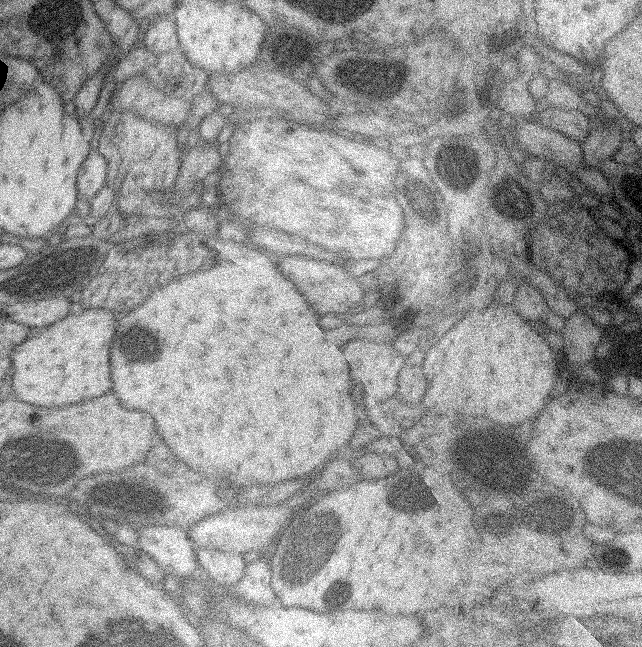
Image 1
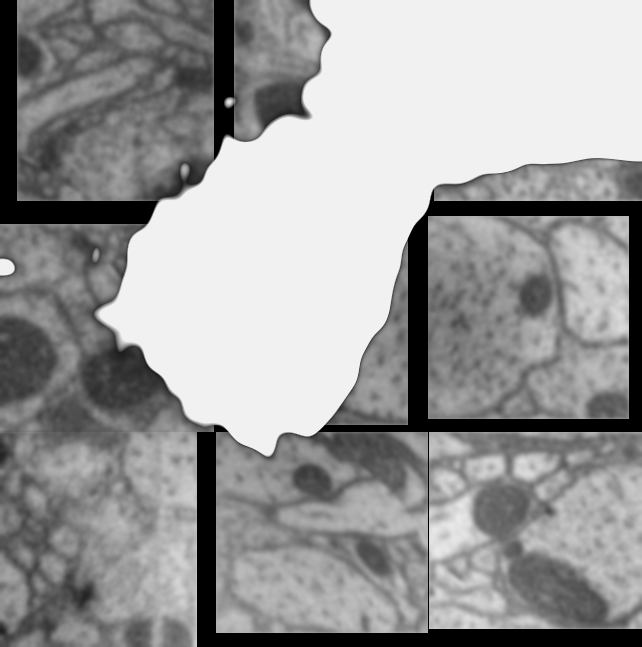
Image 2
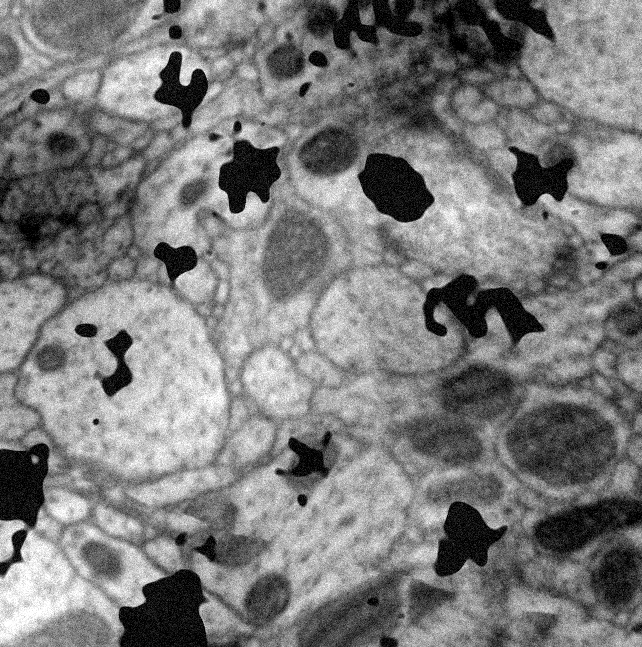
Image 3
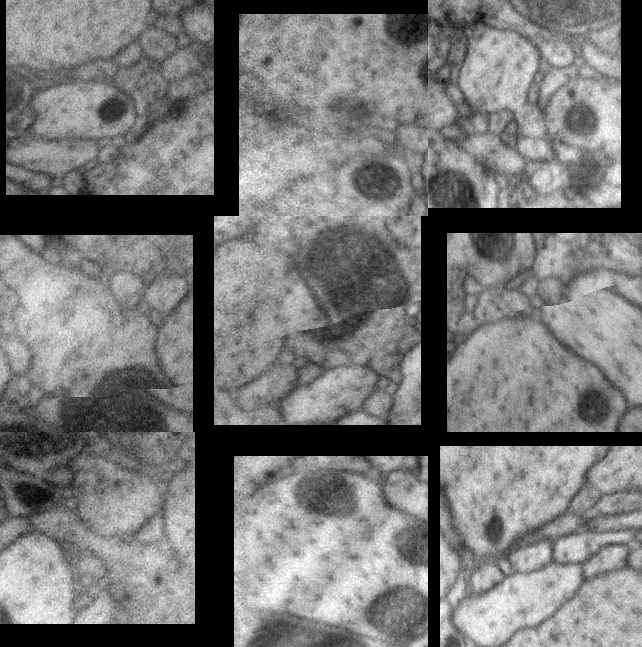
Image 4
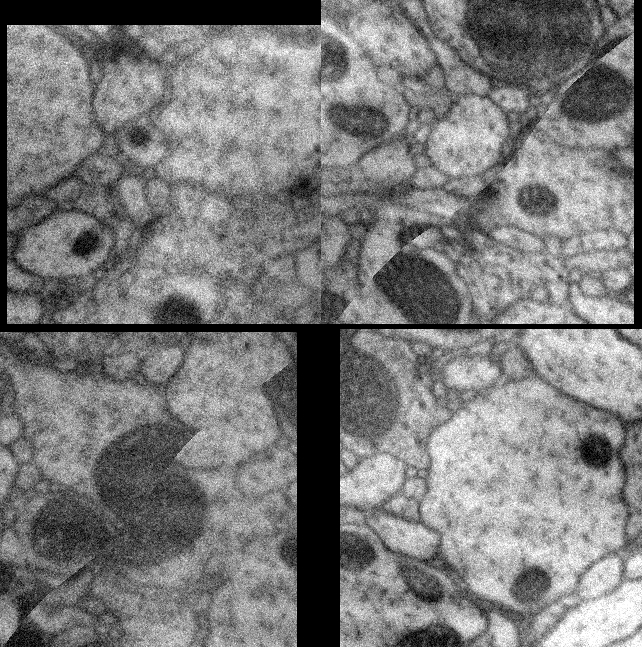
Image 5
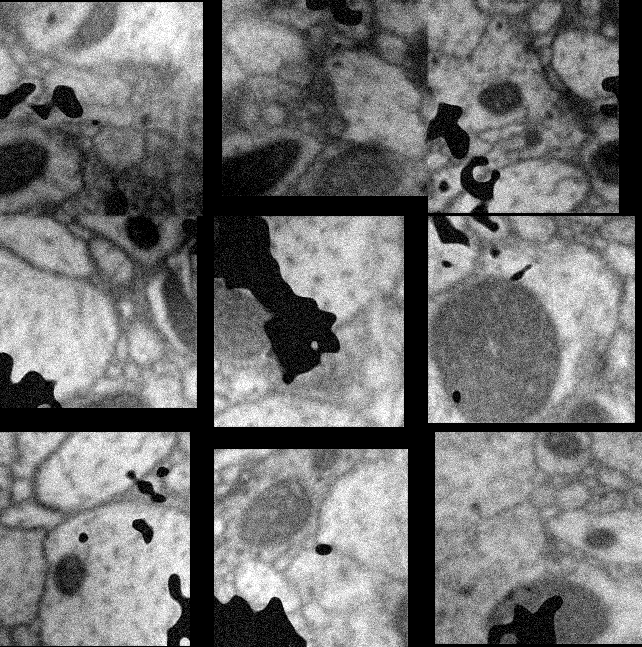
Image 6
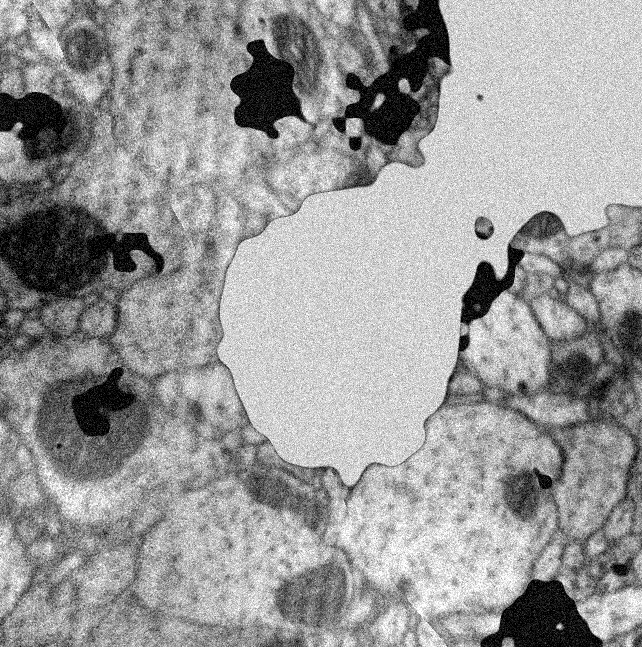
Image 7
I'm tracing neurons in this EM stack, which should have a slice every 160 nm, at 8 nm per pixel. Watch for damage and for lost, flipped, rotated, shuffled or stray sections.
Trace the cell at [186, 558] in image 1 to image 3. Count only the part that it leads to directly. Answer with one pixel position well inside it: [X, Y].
[68, 507]

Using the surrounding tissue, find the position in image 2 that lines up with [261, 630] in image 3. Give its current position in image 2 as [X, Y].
[332, 520]

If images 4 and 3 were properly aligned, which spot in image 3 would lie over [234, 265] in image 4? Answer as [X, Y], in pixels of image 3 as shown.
[391, 286]

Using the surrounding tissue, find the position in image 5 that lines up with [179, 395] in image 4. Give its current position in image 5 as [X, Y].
[196, 454]

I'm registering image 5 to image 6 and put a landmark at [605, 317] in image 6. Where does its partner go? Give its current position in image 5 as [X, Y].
[54, 455]

